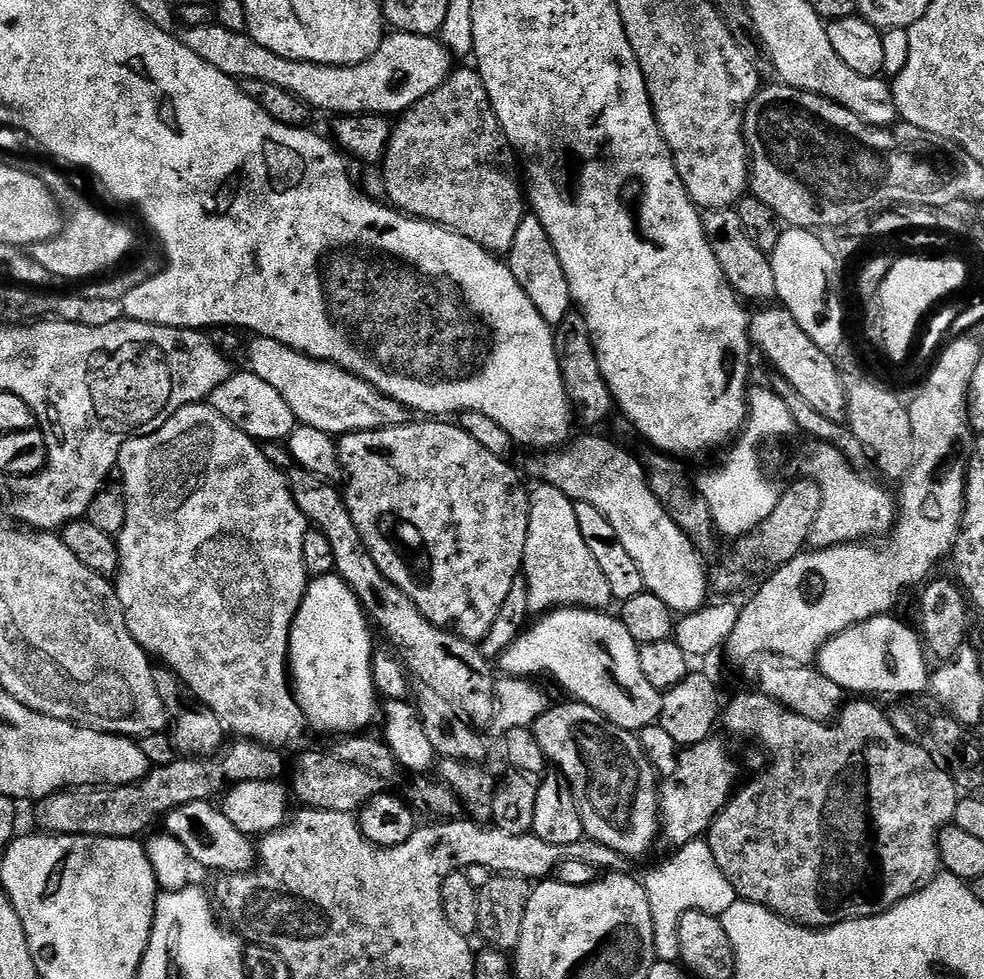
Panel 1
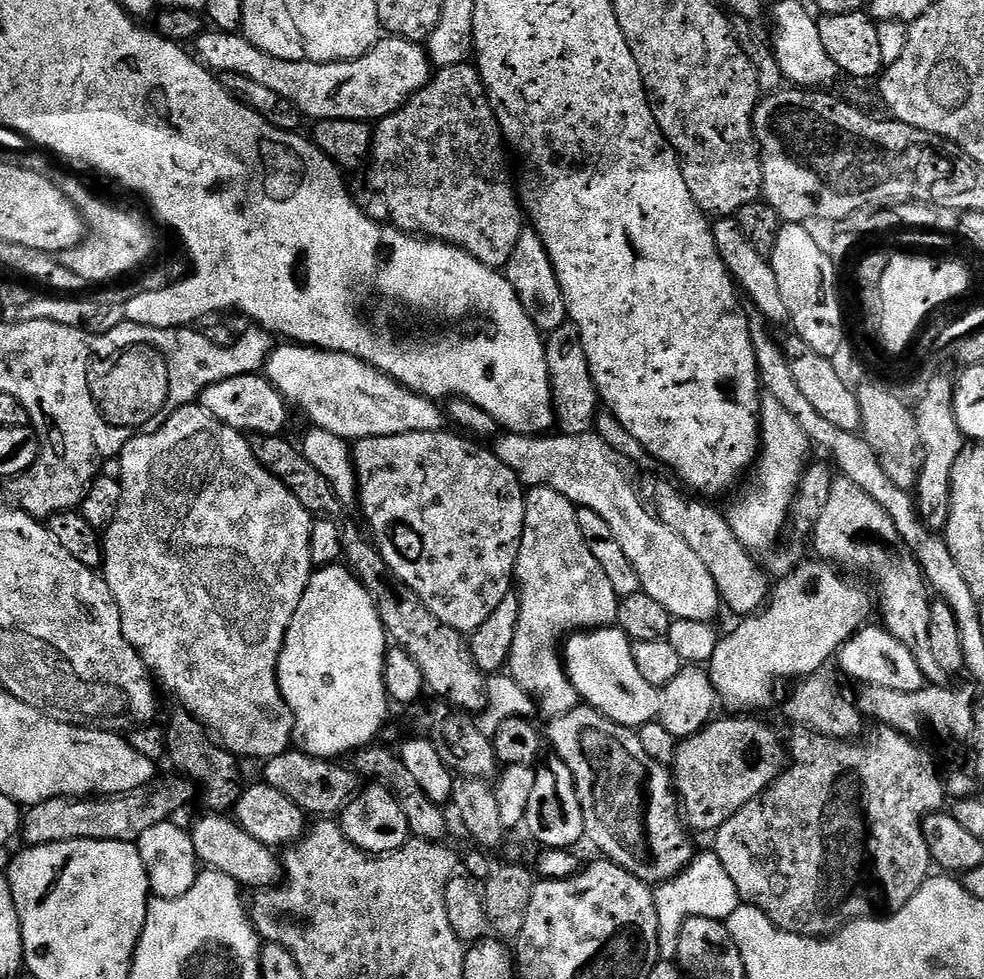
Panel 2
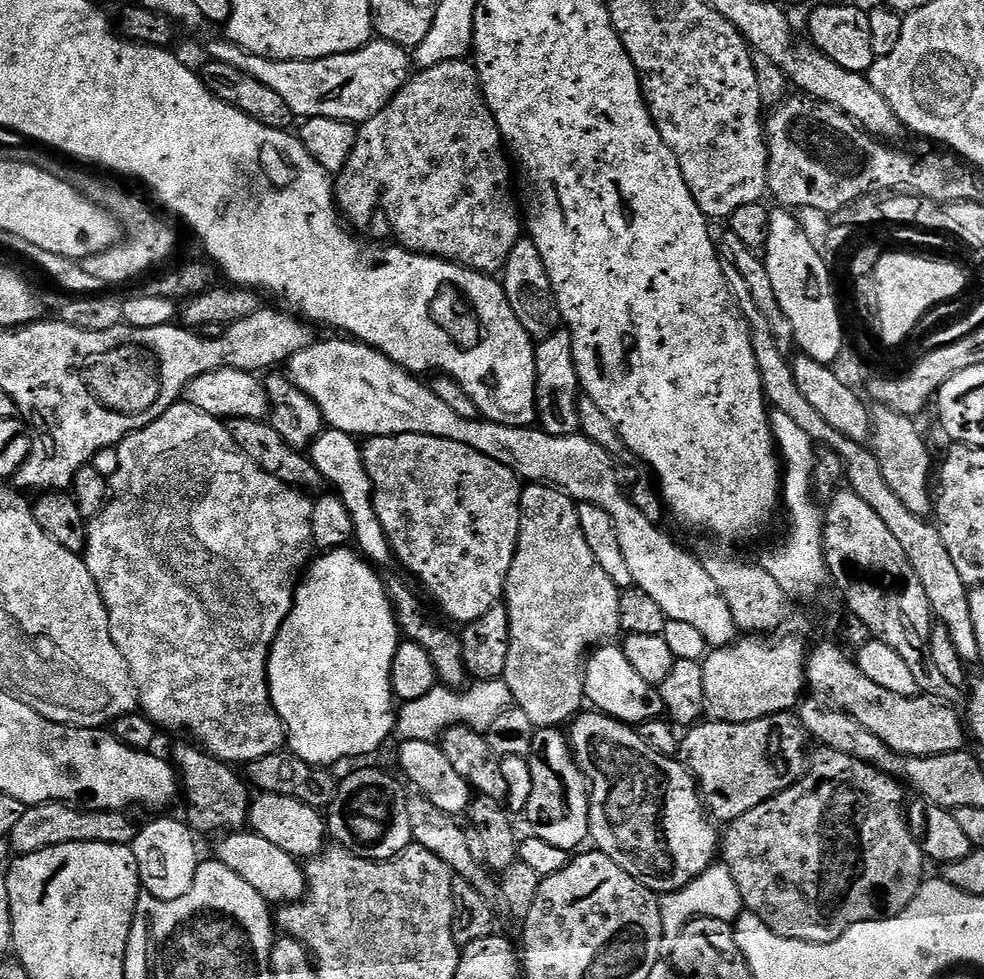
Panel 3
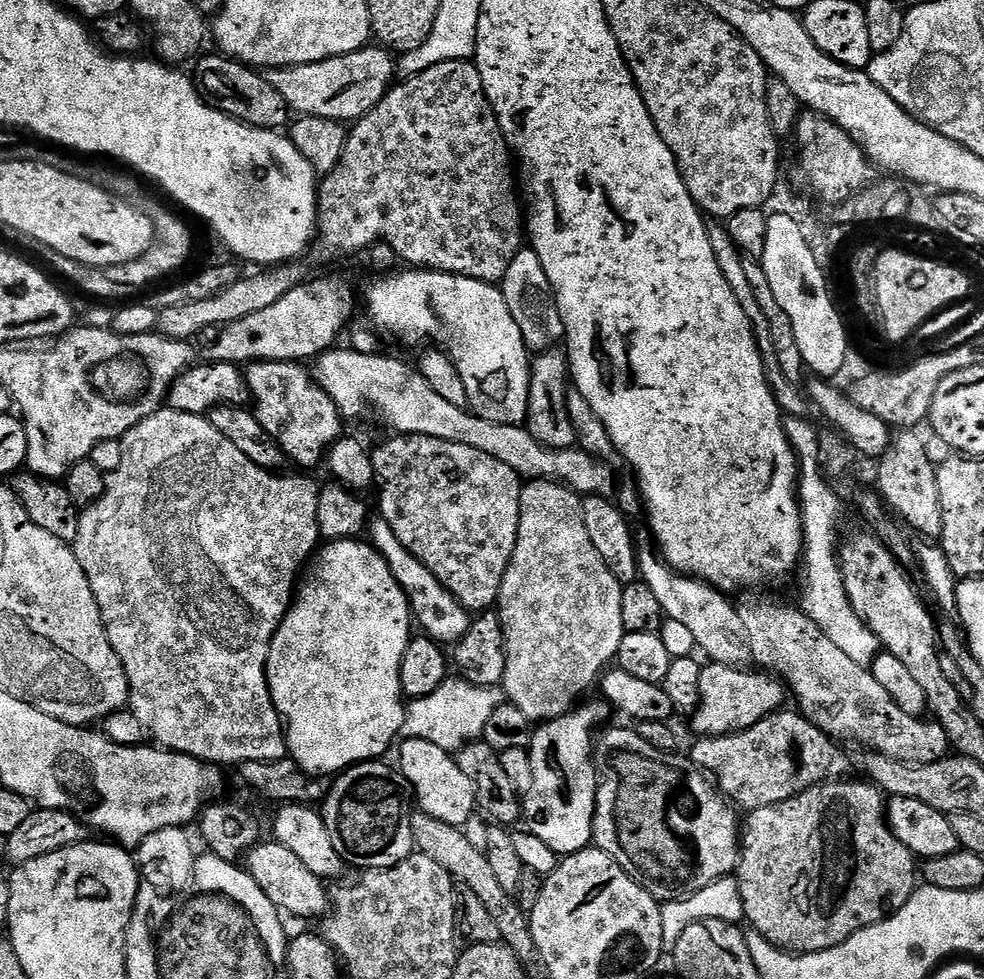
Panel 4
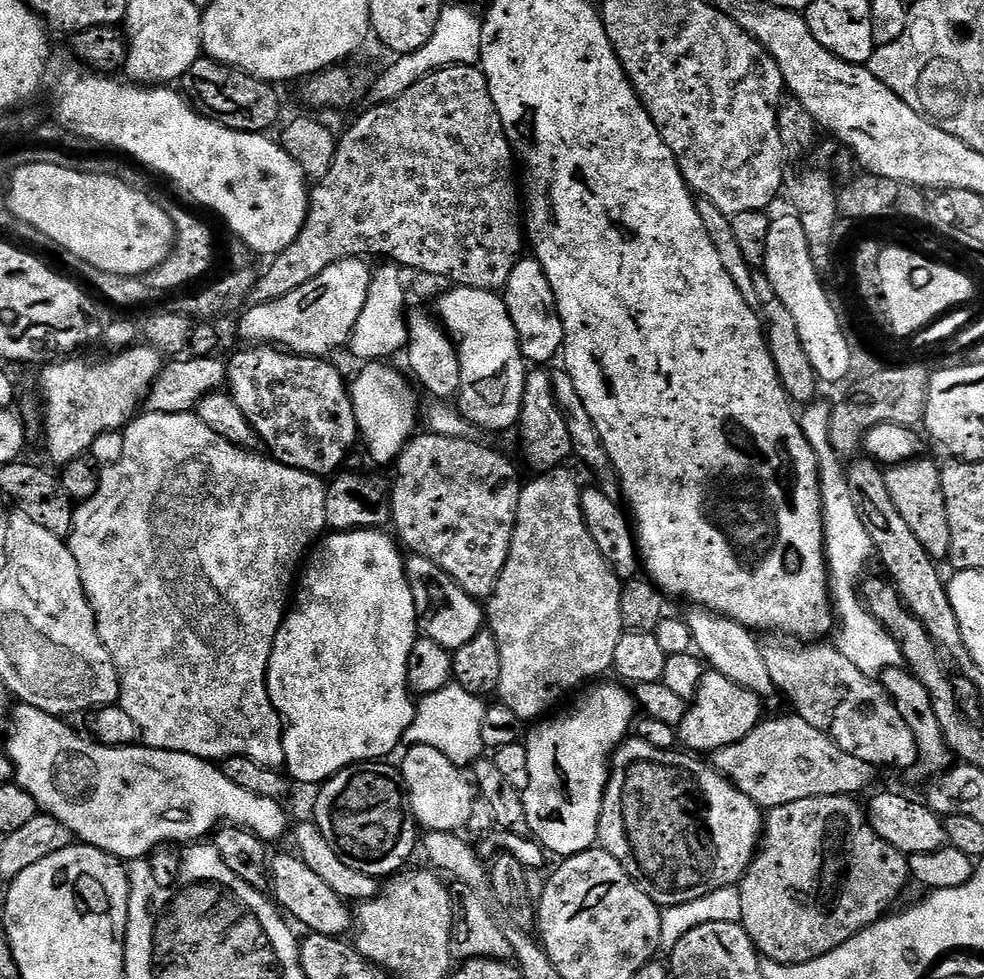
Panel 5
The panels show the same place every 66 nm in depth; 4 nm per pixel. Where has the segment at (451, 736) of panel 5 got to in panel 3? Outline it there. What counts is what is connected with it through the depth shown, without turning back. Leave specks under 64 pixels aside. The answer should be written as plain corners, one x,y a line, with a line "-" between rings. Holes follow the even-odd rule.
502,678
472,682
463,690
438,686
430,690
430,694
424,695
423,698
399,705
394,736
400,742
426,742
428,740
436,742
448,728
457,726
487,733
490,722
494,722
498,714
502,714
510,707
513,707
512,695

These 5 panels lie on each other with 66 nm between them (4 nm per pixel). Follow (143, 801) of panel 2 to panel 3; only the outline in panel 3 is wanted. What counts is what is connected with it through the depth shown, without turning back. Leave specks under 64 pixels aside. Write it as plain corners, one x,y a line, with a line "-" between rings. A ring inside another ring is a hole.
33,804
25,807
10,837
13,853
23,854
46,850
50,846
62,846
66,842
106,842
131,845
138,831
138,824
127,811
89,812
70,804

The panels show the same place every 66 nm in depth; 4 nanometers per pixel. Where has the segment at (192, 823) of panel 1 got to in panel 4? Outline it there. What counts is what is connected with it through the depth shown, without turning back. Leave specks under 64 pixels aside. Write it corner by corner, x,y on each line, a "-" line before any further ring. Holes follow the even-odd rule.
261,842
250,849
246,854
246,871
262,886
262,894
274,902
274,906
281,913
292,916
301,916
304,920
323,917
330,908
330,894
326,889
325,881
319,880
305,864
292,853
286,846
275,842
-
325,888
325,890
324,890

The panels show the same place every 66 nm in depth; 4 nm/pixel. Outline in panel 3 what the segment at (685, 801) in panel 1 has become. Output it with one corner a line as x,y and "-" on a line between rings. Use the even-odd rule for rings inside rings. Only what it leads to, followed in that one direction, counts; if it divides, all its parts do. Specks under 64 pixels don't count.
792,712
741,724
705,719
687,729
679,741
679,759
698,785
704,812
724,826
797,784
810,760
808,731
801,726
799,715

